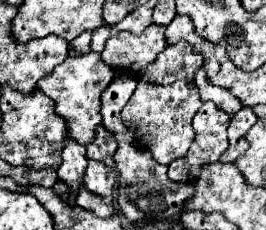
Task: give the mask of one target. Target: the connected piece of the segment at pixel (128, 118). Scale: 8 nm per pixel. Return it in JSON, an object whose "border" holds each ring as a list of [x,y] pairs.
{"border":[[[141,80],[129,104],[123,108],[121,118],[129,130],[135,130],[141,146],[149,148],[153,152],[153,158],[159,164],[167,166],[175,158],[185,156],[185,152],[189,150],[195,136],[191,120],[199,108],[201,108],[201,100],[197,96],[197,88],[193,88],[183,80],[173,82],[171,86],[157,86]]]}

